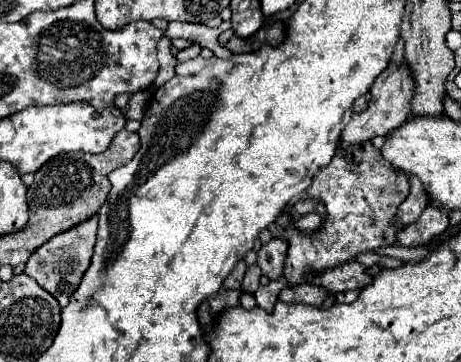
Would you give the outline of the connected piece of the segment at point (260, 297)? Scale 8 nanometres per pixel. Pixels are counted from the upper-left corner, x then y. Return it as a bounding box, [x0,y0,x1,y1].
[255,277,289,313]

